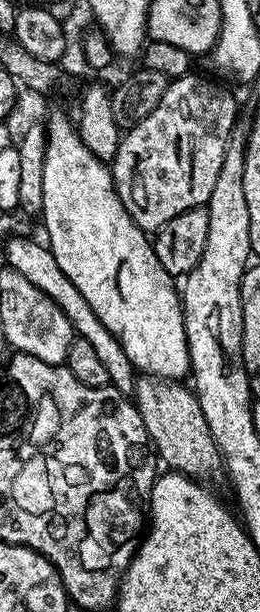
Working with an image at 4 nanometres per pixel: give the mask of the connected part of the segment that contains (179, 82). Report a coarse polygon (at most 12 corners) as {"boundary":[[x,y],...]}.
{"boundary":[[171,79],[118,142],[127,202],[201,208],[220,182],[234,100]]}

